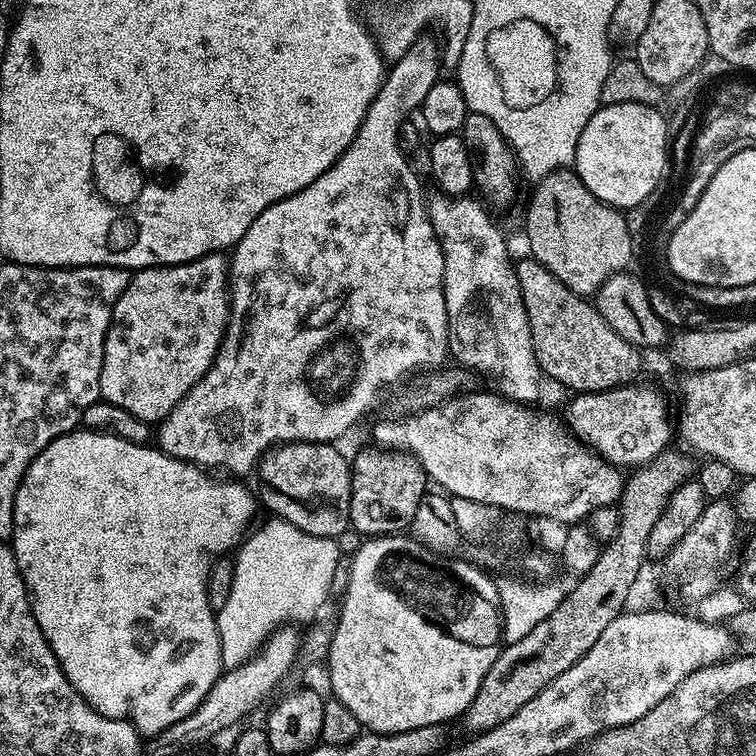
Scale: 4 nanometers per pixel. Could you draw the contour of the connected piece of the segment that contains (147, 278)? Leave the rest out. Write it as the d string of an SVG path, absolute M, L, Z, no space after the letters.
M218 252L185 264L157 264L154 268L139 269L112 311L100 375L102 399L114 406L122 406L122 410L130 410L134 418L142 418L150 426L164 420L214 362L228 325L229 288L230 264Z

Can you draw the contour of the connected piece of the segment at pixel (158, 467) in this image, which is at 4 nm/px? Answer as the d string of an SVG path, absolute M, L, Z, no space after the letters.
M73 430L67 432L64 436L59 436L54 442L50 442L50 446L46 446L40 453L38 453L34 458L34 462L26 470L26 474L22 478L22 482L18 486L16 497L14 498L14 526L12 527L10 547L16 556L20 576L24 580L24 585L28 591L28 600L32 604L32 613L38 622L38 626L42 630L42 634L46 638L46 642L50 646L50 650L54 654L54 658L58 658L60 668L66 674L70 686L74 686L74 690L90 705L90 707L92 707L92 709L94 709L95 712L102 714L111 720L128 721L129 724L133 724L136 731L144 738L156 738L160 732L165 732L170 726L174 726L174 722L178 722L182 718L189 716L193 710L204 701L206 694L210 694L214 682L222 675L222 665L220 663L220 659L222 658L220 635L218 634L218 626L216 625L216 612L210 606L210 602L206 598L206 582L208 581L208 575L210 574L212 564L216 560L216 557L227 556L233 550L239 549L242 541L249 535L250 529L253 527L252 519L256 516L256 508L258 509L258 500L254 495L253 489L251 492L246 485L239 484L239 482L236 481L239 479L224 478L228 480L219 480L216 476L219 475L209 474L203 467L190 464L187 460L179 460L173 456L168 456L155 446L145 446L143 444L135 444L134 442L126 442L122 438L107 436L104 432Z

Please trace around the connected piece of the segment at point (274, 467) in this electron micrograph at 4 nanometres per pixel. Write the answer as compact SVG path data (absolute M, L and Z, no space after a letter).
M305 440L281 442L268 449L258 461L260 480L264 485L258 488L258 500L269 508L273 517L290 522L308 534L315 536L343 537L350 528L350 498L352 497L352 469L349 457L336 449L335 443L315 444Z

